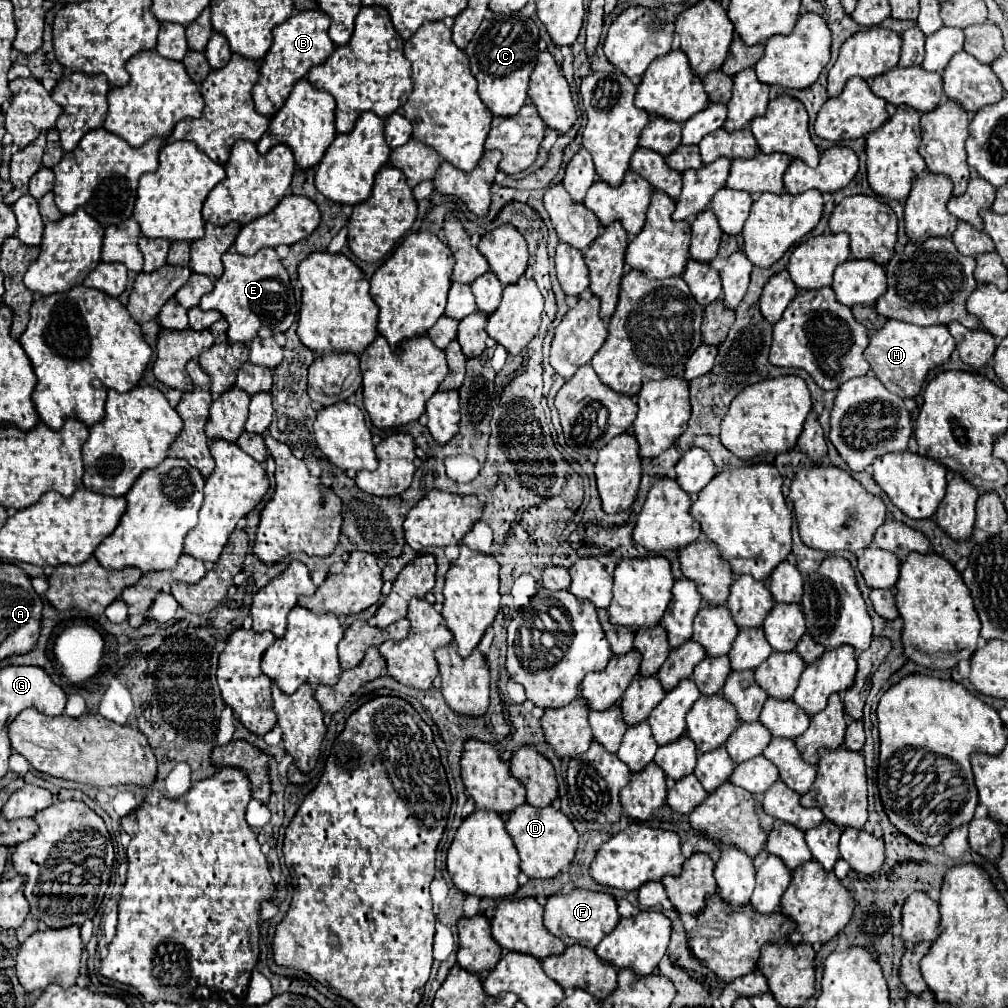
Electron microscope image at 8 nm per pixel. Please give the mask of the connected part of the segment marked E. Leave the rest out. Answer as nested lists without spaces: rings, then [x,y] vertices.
[[[263,247],[257,255],[237,255],[237,251],[223,253],[223,275],[215,281],[213,291],[201,297],[199,307],[217,309],[229,323],[229,341],[247,343],[255,335],[271,337],[273,333],[287,331],[295,321],[295,295],[289,283],[289,275],[277,257],[273,247]]]

